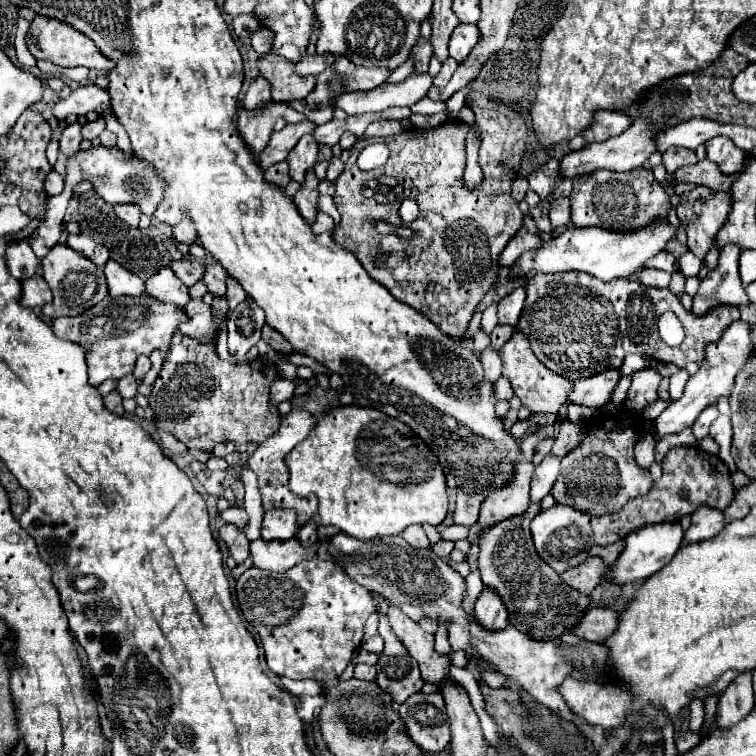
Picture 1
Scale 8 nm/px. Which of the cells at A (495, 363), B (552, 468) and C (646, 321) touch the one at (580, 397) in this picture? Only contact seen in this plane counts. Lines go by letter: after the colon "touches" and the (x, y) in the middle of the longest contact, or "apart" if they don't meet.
A: apart
B: apart
C: touches (595, 373)

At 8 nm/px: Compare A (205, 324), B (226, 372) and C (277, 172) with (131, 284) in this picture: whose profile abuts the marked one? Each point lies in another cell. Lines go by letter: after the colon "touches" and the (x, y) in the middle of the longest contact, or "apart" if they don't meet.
A: apart
B: apart
C: apart

